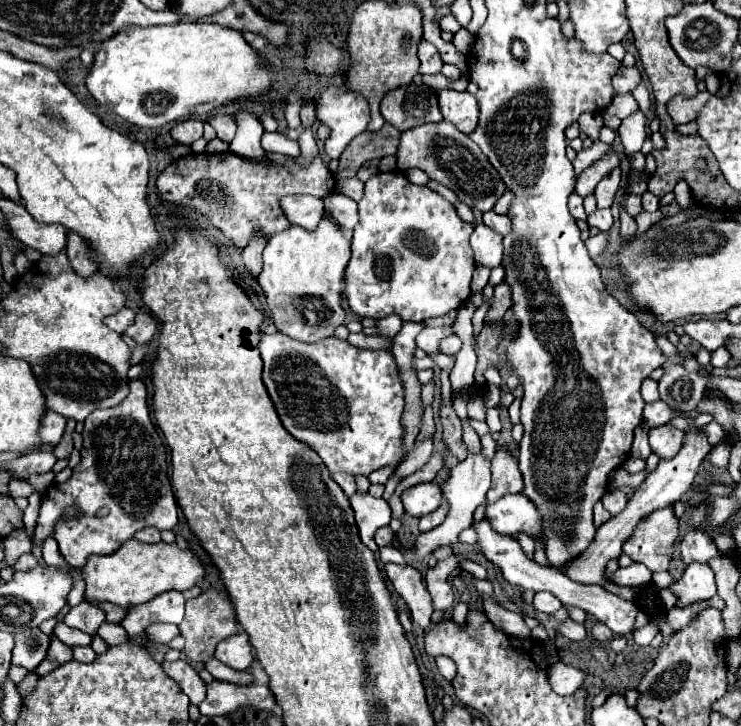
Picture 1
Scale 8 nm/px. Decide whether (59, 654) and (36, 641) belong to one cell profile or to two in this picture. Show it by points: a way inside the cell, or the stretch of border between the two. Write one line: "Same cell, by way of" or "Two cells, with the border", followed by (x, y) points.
Two cells, with the border (34, 671), (45, 660), (45, 657), (47, 656), (51, 644), (51, 636)

